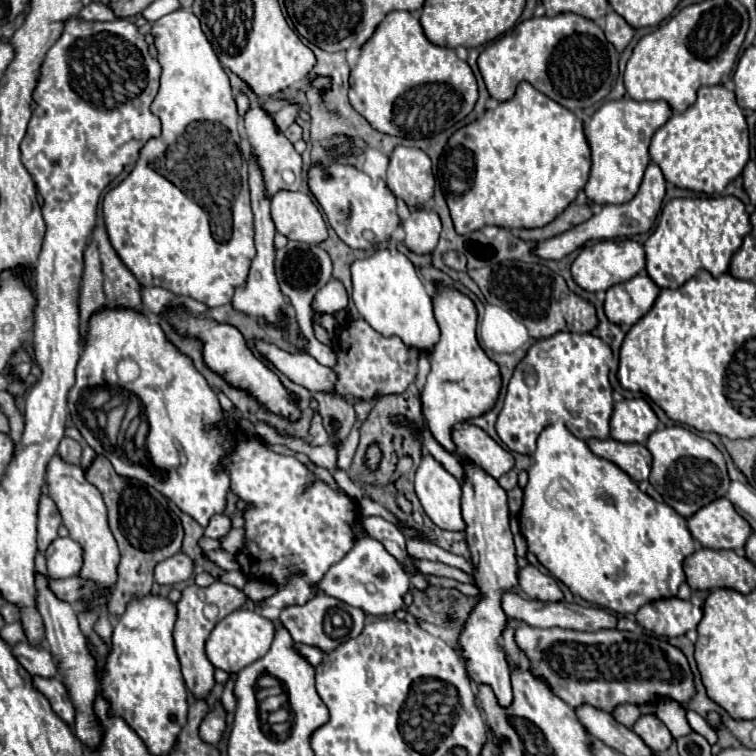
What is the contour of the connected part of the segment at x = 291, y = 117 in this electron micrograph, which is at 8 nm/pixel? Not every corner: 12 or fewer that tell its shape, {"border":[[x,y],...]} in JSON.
{"border":[[285,104],[275,114],[275,124],[285,130],[299,116],[301,106]]}

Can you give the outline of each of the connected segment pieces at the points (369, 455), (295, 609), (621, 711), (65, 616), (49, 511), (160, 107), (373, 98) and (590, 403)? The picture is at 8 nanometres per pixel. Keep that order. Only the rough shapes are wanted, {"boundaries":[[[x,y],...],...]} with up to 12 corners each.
{"boundaries":[[[377,442],[369,444],[365,452],[365,466],[371,472],[379,468],[383,460]],[[315,594],[303,606],[287,606],[279,620],[297,644],[333,650],[323,630],[329,608],[341,600]],[[619,706],[613,716],[623,726],[633,728],[641,718],[637,706]],[[37,576],[51,656],[77,708],[75,734],[101,740],[95,660],[75,610]],[[39,500],[39,552],[57,538],[61,526],[55,502]],[[195,14],[153,22],[163,130],[107,192],[143,286],[217,308],[255,256],[239,114]],[[391,12],[361,48],[349,100],[375,130],[431,138],[477,80]],[[557,332],[517,364],[495,424],[531,456],[551,406],[577,438],[605,440],[613,352]]]}

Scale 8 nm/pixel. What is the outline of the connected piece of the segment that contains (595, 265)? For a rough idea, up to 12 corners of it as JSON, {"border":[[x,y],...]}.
{"border":[[635,240],[585,246],[571,264],[587,292],[607,290],[645,268]]}

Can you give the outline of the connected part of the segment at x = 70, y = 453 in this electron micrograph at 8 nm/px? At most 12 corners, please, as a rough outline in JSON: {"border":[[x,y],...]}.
{"border":[[63,438],[57,454],[71,464],[79,464],[81,444]]}

